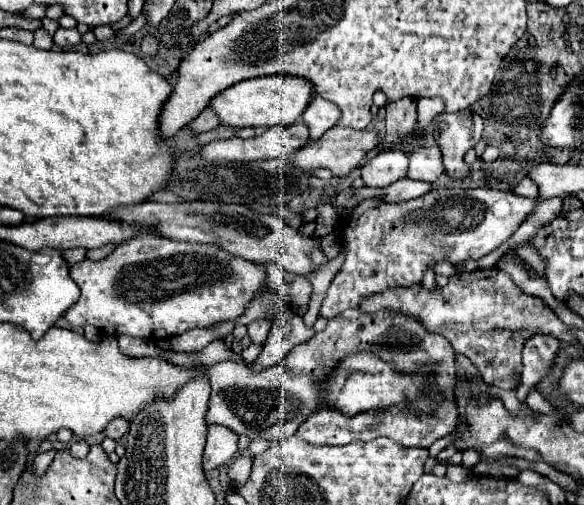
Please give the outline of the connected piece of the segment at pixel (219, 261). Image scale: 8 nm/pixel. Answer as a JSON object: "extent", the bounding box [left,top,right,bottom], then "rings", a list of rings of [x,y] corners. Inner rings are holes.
{"extent":[65,235,267,341],"rings":[[[159,235],[121,243],[103,261],[85,259],[71,267],[71,277],[81,289],[79,301],[65,313],[73,327],[89,323],[103,335],[129,333],[151,341],[241,317],[249,303],[265,291],[267,281],[263,265],[235,257],[219,245],[173,241]]]}

